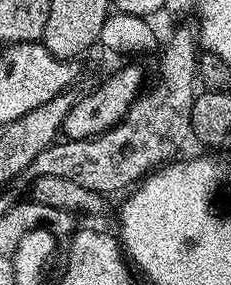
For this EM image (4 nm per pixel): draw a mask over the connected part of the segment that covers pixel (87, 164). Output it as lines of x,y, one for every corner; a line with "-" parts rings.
194,27
179,28
171,41
162,45
159,56
159,81
139,93
126,116
109,131
87,140
68,140
50,144
27,167
26,175
69,178
100,194
119,192
138,185
144,176
178,157
191,135
191,107
197,95
197,32

